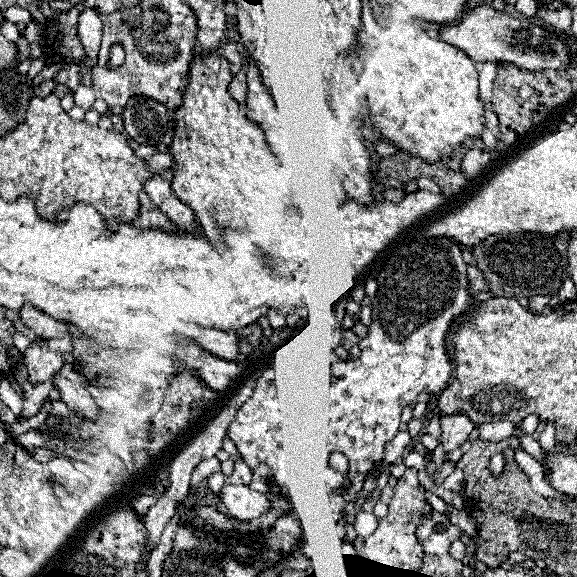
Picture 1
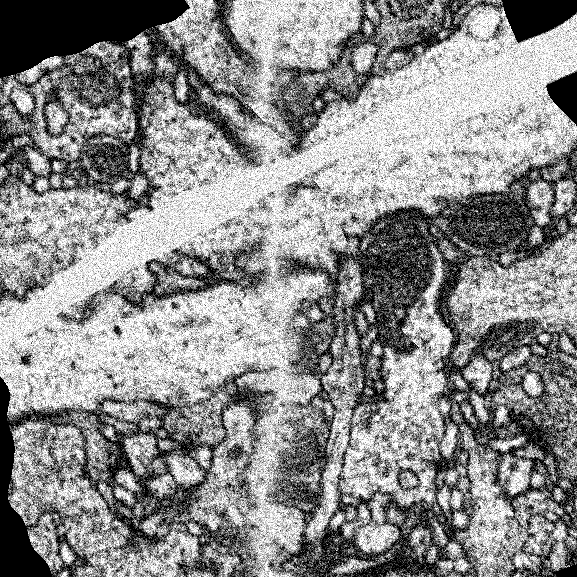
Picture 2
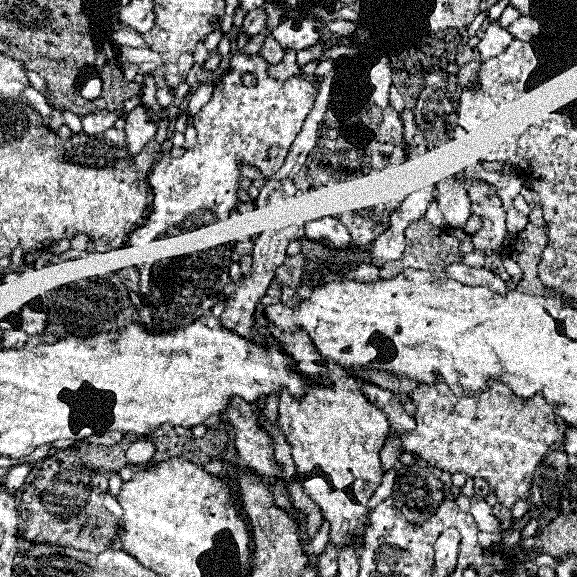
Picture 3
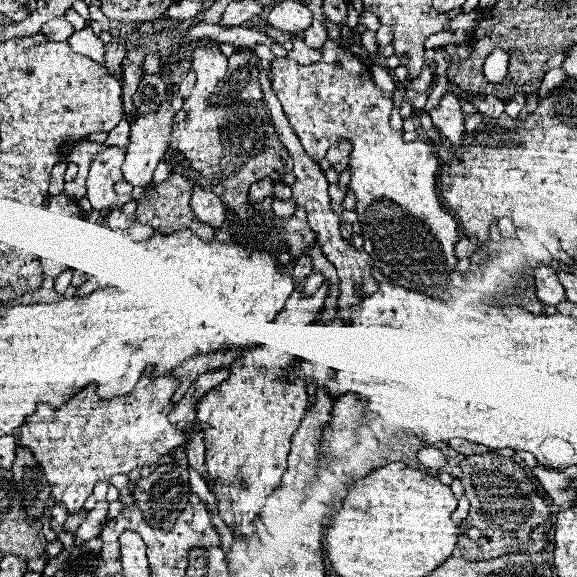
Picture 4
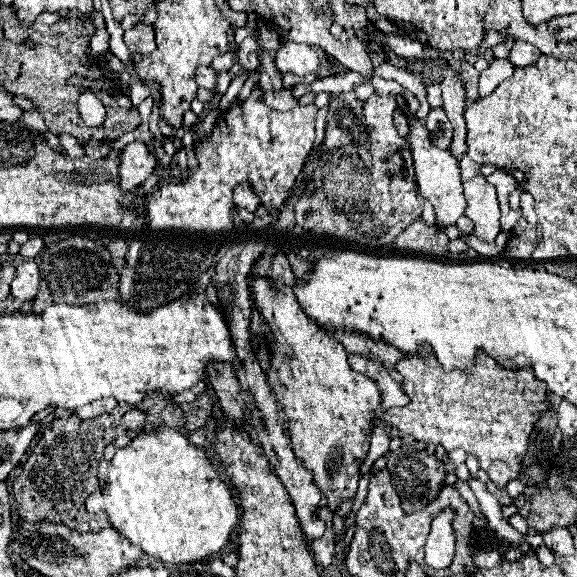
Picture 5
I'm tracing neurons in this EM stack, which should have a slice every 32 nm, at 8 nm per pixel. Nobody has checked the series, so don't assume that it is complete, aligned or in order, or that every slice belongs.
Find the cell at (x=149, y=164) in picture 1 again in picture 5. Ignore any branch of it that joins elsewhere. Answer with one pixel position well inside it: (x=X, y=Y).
(x=380, y=443)

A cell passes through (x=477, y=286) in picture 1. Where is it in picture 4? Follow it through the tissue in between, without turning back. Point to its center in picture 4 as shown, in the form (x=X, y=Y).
(x=465, y=245)

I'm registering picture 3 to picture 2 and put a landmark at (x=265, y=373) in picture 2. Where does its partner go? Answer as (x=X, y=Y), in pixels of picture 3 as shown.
(x=352, y=277)

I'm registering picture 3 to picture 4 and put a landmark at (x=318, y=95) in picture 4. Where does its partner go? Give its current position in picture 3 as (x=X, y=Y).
(x=266, y=112)

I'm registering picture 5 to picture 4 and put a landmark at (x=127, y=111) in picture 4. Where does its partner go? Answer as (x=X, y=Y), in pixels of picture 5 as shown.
(x=460, y=146)

